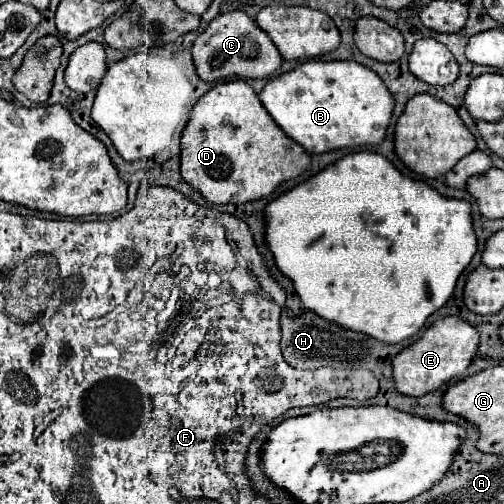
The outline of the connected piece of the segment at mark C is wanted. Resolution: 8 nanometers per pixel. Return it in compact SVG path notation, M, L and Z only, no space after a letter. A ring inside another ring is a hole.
M237 10L215 16L209 26L195 38L191 52L197 76L205 82L217 82L227 76L239 76L241 80L273 76L279 72L283 62L271 38L245 12Z

